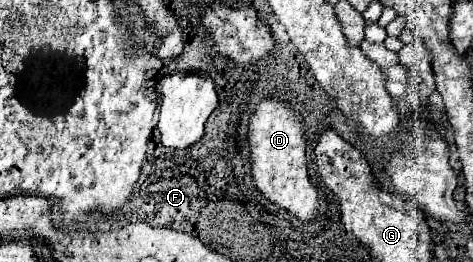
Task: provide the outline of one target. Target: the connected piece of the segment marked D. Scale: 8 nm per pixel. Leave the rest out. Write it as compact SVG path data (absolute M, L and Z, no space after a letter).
M261 100L249 124L251 124L249 144L251 144L255 186L271 202L289 210L297 218L309 222L317 210L317 192L309 182L305 160L305 134L299 126L299 120L293 116L293 110L273 100Z

